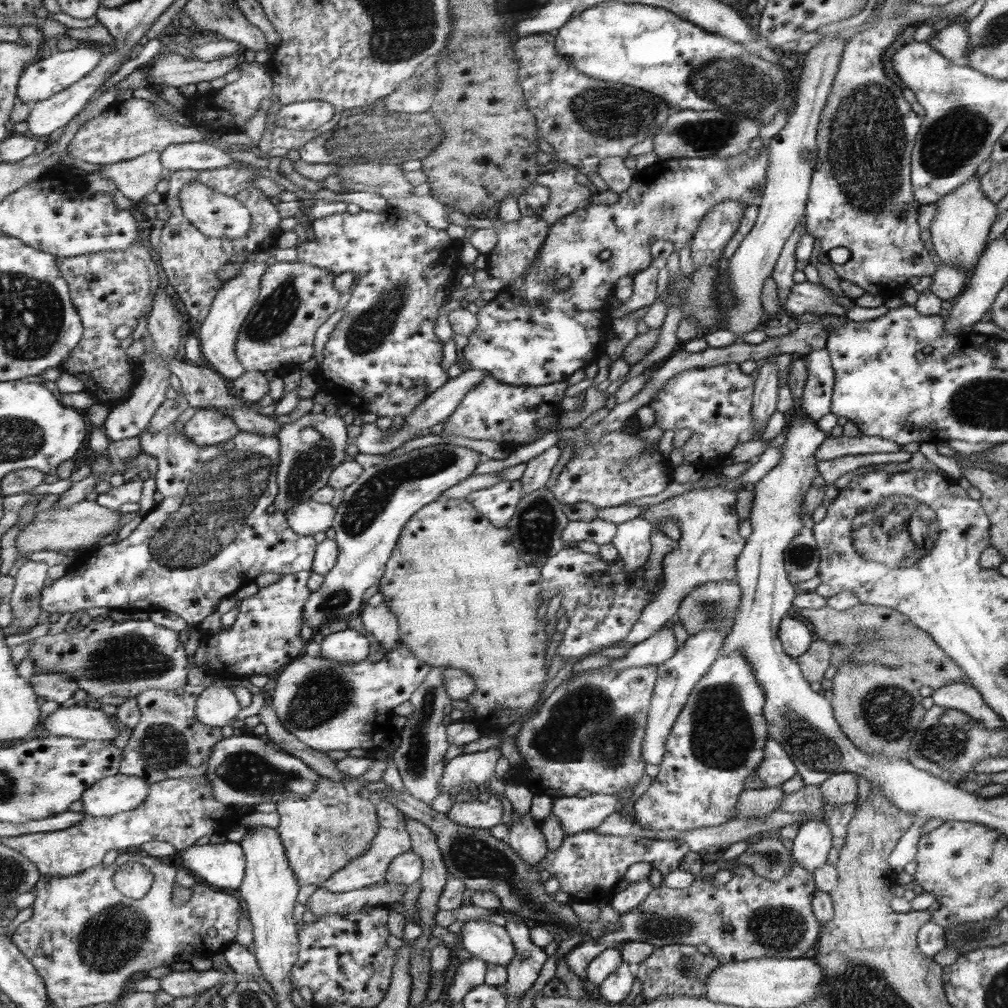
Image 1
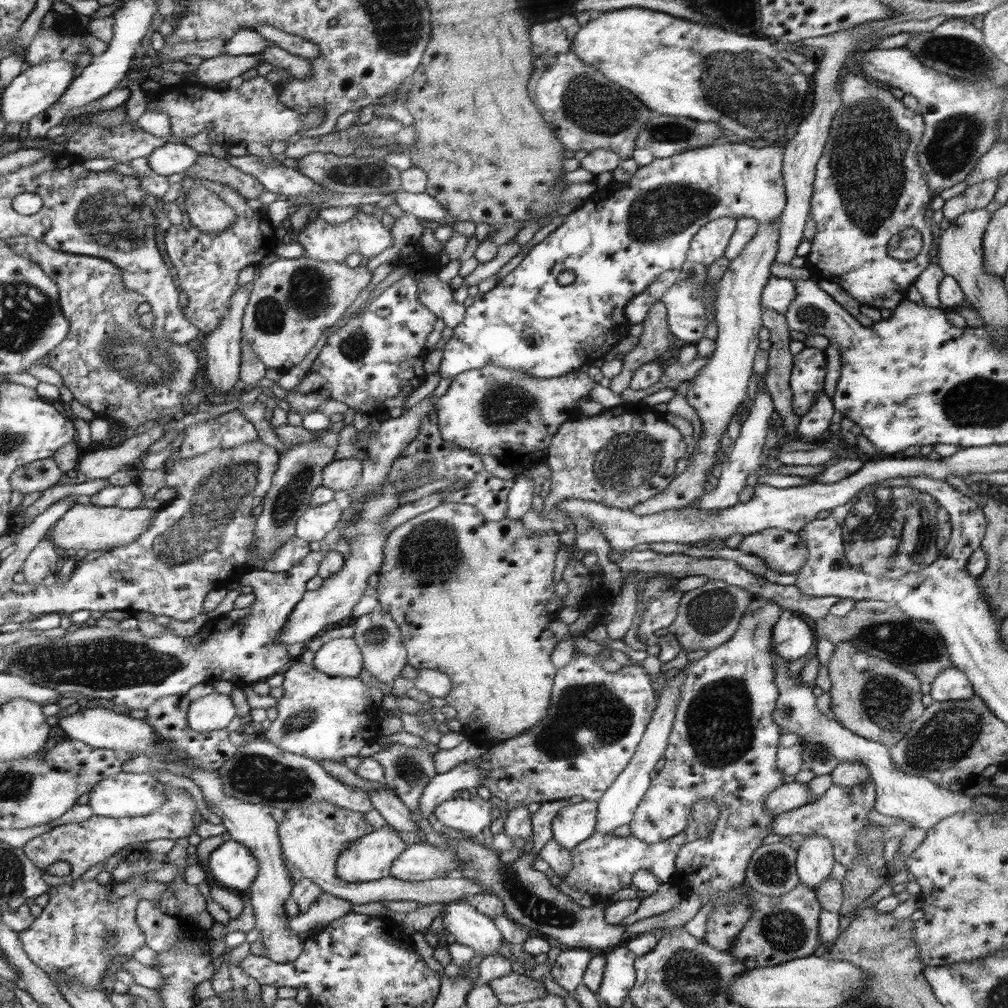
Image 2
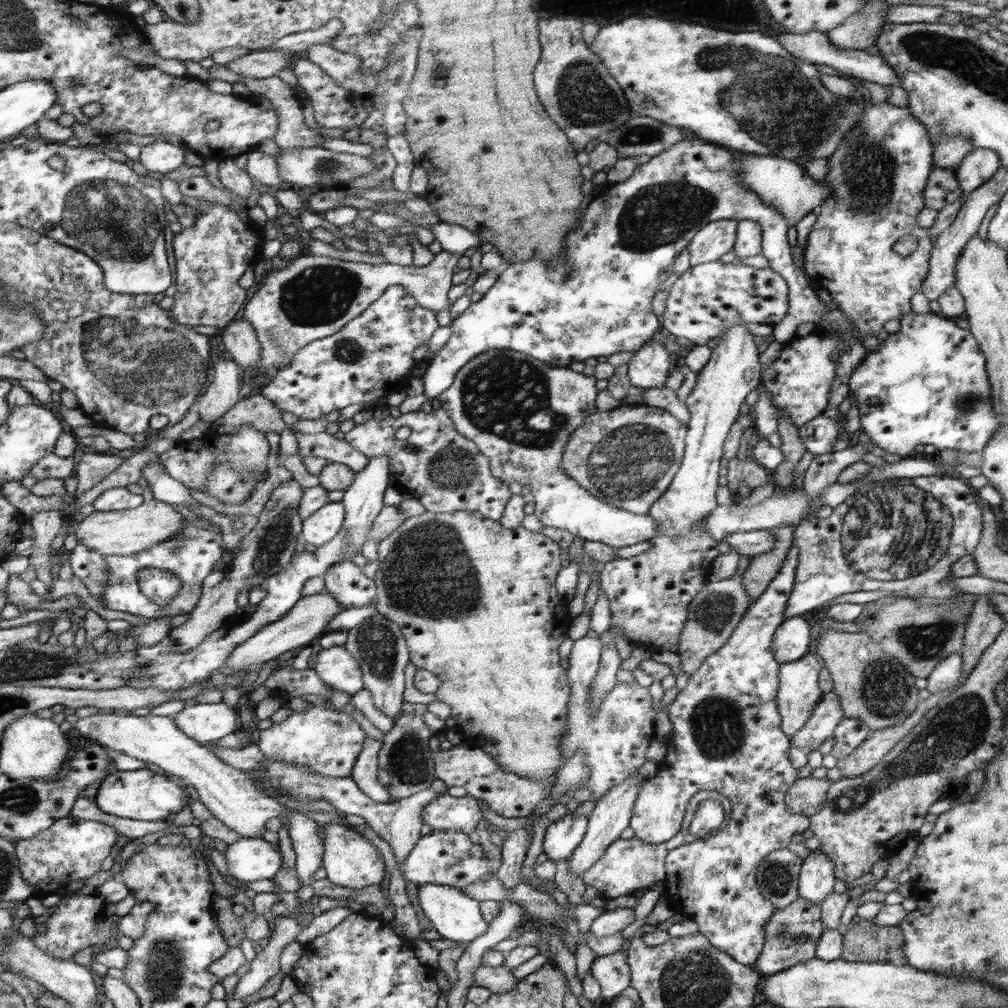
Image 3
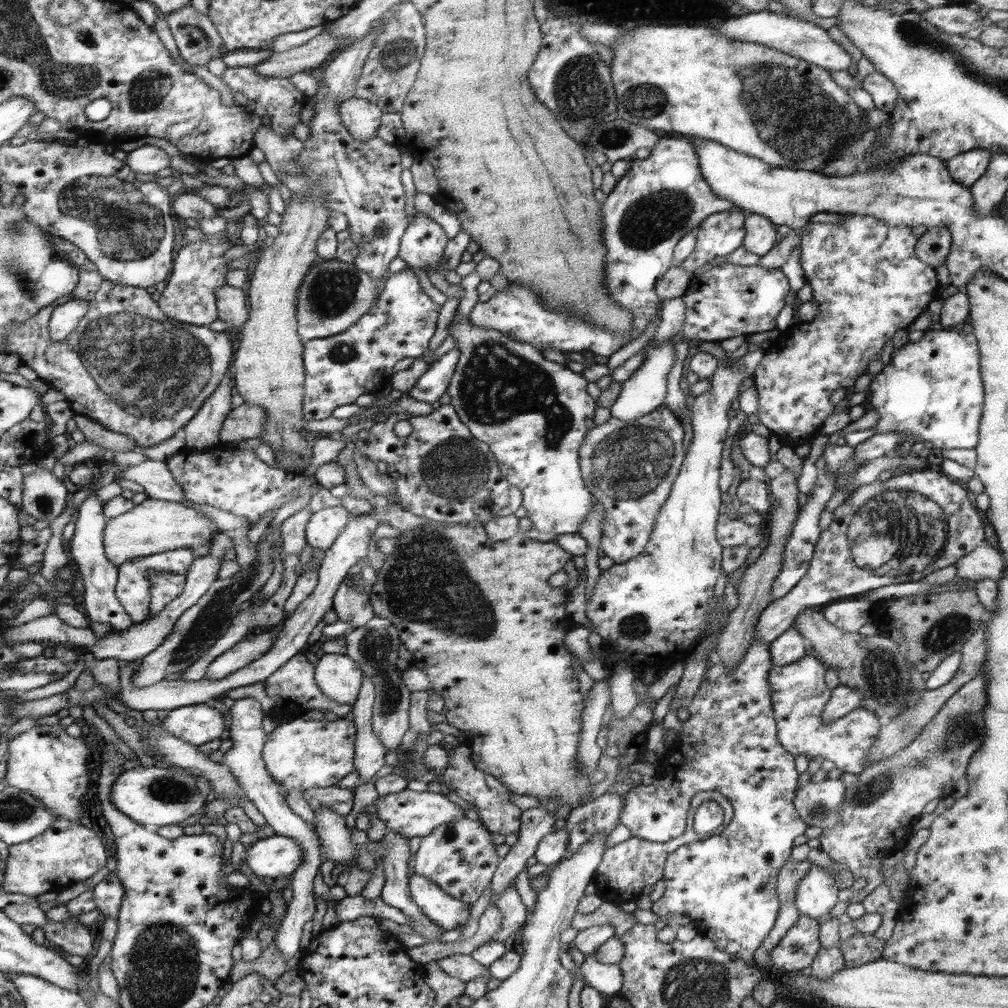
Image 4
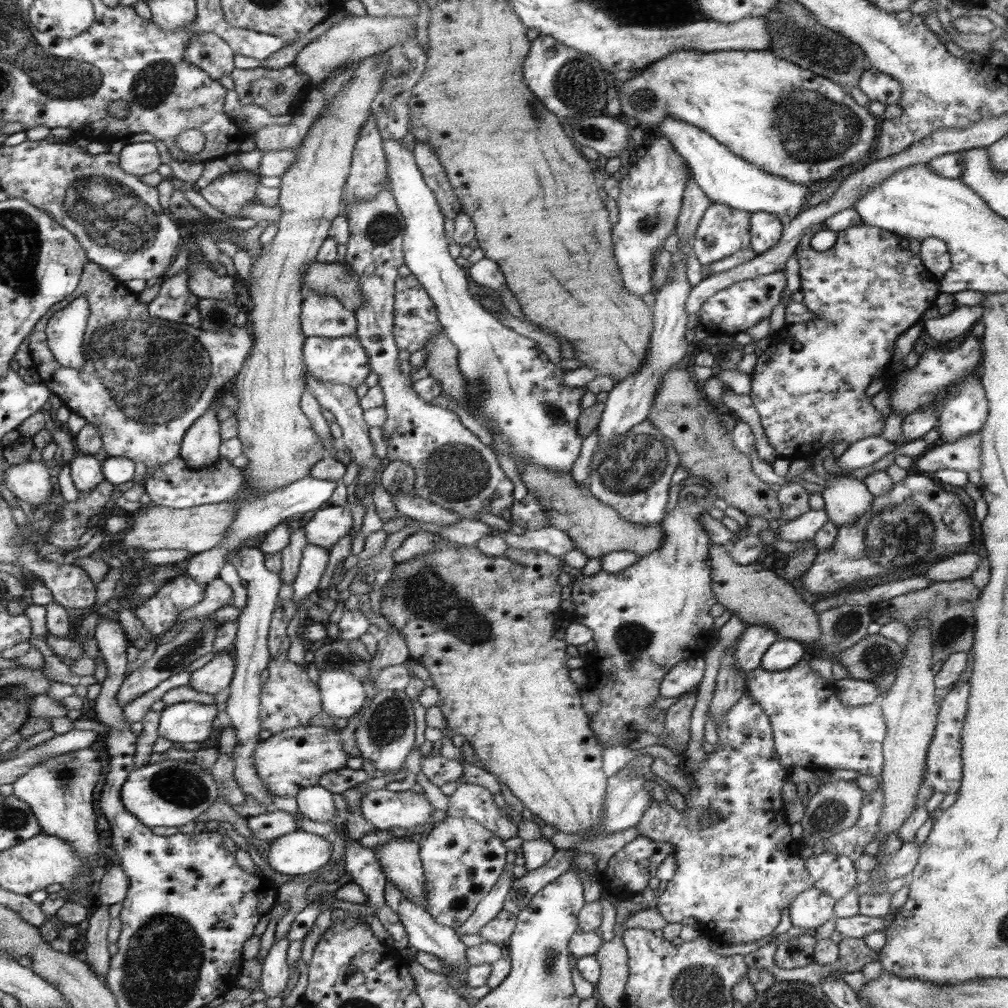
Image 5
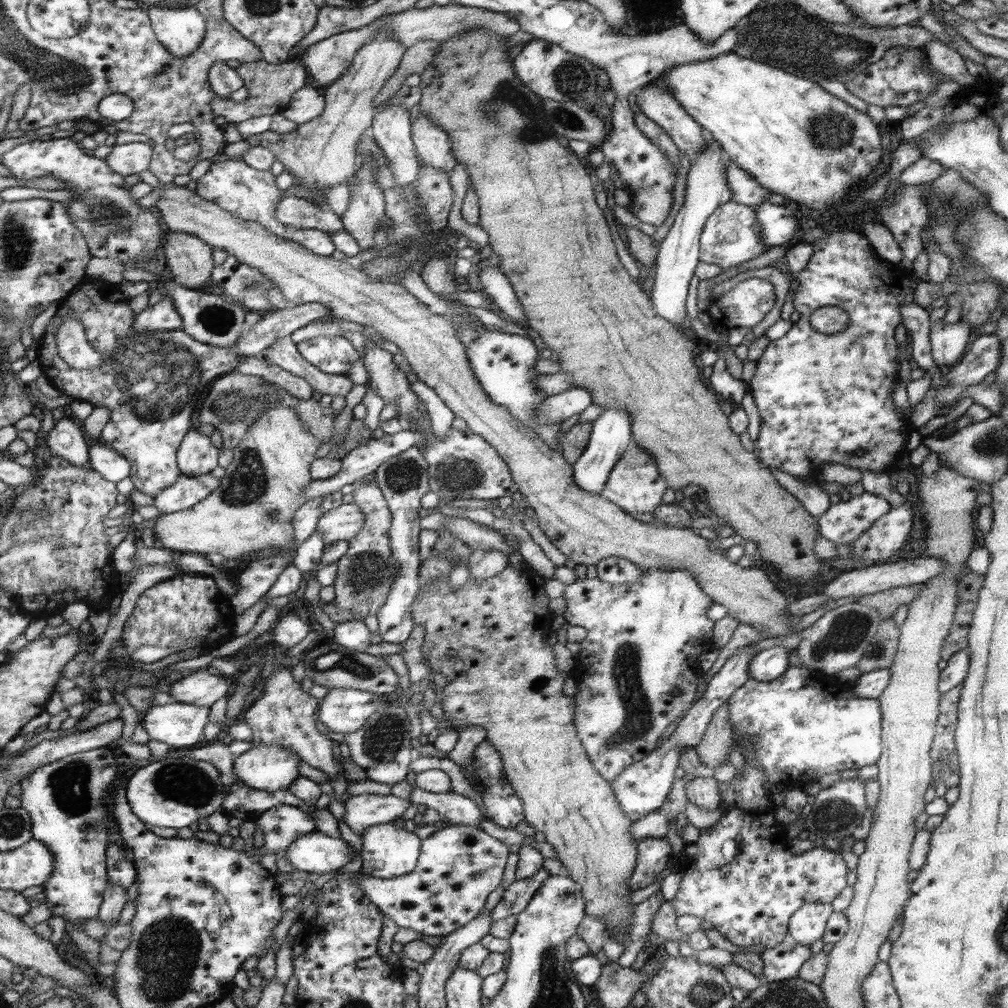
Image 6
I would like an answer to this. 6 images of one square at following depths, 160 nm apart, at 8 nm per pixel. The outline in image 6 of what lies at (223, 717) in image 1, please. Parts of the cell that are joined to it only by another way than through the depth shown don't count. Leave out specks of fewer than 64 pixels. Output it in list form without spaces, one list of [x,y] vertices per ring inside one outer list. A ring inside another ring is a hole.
[[[169,702],[165,706],[153,706],[153,708],[148,709],[140,721],[150,739],[165,742],[172,748],[194,748],[194,744],[198,744],[204,736],[202,732],[204,732],[204,726],[208,724],[208,714],[210,714],[210,707]]]

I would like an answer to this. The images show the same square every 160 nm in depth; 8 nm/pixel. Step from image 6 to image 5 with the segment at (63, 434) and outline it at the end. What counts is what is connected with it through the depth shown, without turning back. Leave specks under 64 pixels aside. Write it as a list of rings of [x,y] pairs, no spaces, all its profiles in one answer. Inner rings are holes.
[[[80,453],[68,462],[71,470],[71,478],[78,491],[87,493],[105,478],[102,472],[101,456]]]

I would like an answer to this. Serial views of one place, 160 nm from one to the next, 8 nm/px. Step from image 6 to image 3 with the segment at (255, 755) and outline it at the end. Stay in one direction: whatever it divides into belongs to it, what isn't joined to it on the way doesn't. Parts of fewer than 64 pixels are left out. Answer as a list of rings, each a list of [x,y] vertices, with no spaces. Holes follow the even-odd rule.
[[[330,689],[330,695],[324,700],[335,709],[315,706],[308,702],[308,709],[293,710],[284,721],[274,723],[268,729],[260,729],[257,745],[264,758],[298,765],[321,776],[350,777],[365,744],[366,734],[351,714],[338,711],[351,703],[348,693]]]

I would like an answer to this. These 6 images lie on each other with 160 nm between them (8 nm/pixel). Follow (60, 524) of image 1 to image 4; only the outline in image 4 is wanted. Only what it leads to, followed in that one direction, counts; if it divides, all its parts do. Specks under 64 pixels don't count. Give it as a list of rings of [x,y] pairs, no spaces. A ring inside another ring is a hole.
[[[147,497],[128,512],[107,519],[103,532],[106,558],[116,567],[133,558],[150,557],[170,550],[209,546],[217,526],[194,507],[180,501],[158,500]]]

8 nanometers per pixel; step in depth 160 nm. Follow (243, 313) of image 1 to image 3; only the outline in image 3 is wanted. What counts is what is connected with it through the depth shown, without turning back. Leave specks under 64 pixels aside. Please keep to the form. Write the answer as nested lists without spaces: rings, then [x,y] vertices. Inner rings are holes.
[[[221,349],[221,352],[214,361],[212,377],[206,392],[198,398],[198,414],[204,422],[214,423],[218,418],[224,416],[238,400],[240,400],[240,365],[234,361],[226,360],[228,354]]]

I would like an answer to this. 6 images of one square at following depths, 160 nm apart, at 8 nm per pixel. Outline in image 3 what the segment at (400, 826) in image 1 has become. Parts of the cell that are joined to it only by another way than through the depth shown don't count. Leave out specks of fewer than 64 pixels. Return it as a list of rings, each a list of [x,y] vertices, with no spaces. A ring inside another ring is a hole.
[[[323,825],[323,861],[326,878],[346,888],[364,888],[372,884],[380,884],[384,878],[384,863],[378,849],[356,830],[346,825]]]

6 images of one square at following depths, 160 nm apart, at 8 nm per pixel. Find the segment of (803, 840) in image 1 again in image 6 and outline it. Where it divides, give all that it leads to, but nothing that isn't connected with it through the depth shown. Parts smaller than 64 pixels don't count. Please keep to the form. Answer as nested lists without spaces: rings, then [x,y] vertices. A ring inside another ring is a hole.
[[[830,903],[806,904],[789,920],[788,934],[796,941],[796,944],[810,946],[816,940],[823,938],[827,920],[833,913]]]

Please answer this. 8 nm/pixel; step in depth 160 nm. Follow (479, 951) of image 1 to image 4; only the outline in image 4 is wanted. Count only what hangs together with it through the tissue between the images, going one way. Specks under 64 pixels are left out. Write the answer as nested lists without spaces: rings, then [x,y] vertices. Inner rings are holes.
[[[409,874],[409,891],[414,903],[444,931],[463,930],[472,910],[470,905],[451,898],[436,883],[421,874]]]

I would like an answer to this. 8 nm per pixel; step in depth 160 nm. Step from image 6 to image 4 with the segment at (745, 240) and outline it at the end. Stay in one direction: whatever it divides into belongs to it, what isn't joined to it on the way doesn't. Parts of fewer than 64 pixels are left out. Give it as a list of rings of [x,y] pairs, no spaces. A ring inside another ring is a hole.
[[[726,210],[726,212],[718,212],[714,214],[696,228],[696,244],[691,255],[681,262],[679,265],[684,267],[687,272],[694,274],[697,268],[708,264],[717,256],[728,256],[736,249],[740,249],[744,245],[745,240],[745,219],[747,214],[740,210]]]

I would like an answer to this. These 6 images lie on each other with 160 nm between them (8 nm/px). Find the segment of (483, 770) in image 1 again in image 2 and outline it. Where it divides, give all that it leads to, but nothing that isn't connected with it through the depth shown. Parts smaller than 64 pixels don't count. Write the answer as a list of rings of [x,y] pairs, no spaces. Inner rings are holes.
[[[470,762],[460,763],[444,774],[436,774],[420,795],[419,813],[422,816],[430,816],[441,802],[452,799],[452,794],[457,790],[478,788],[480,779],[482,779],[482,769]]]

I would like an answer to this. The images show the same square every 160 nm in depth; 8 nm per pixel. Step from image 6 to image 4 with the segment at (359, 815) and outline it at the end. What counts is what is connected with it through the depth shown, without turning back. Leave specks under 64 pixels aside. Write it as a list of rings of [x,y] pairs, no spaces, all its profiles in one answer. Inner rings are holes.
[[[406,788],[397,793],[382,795],[375,800],[373,806],[375,806],[378,818],[386,824],[387,830],[399,832],[402,836],[410,839],[414,836],[428,836],[438,826],[449,823],[455,818],[464,817],[460,806],[449,801],[444,795],[429,790],[417,792]]]

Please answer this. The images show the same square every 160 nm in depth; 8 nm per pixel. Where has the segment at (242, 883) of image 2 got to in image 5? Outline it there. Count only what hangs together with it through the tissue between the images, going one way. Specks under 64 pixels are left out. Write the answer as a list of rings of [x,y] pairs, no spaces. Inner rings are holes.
[[[299,828],[272,841],[266,850],[266,860],[282,874],[310,874],[329,863],[331,846],[326,837]]]

